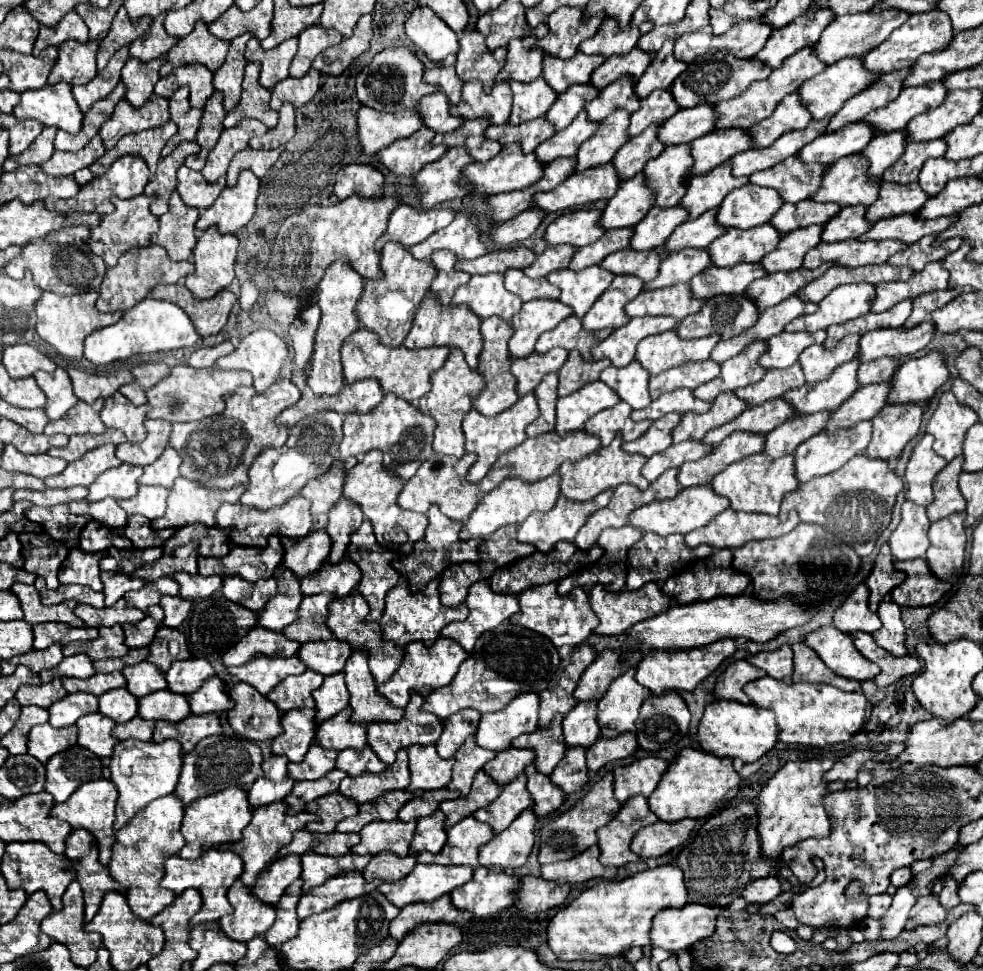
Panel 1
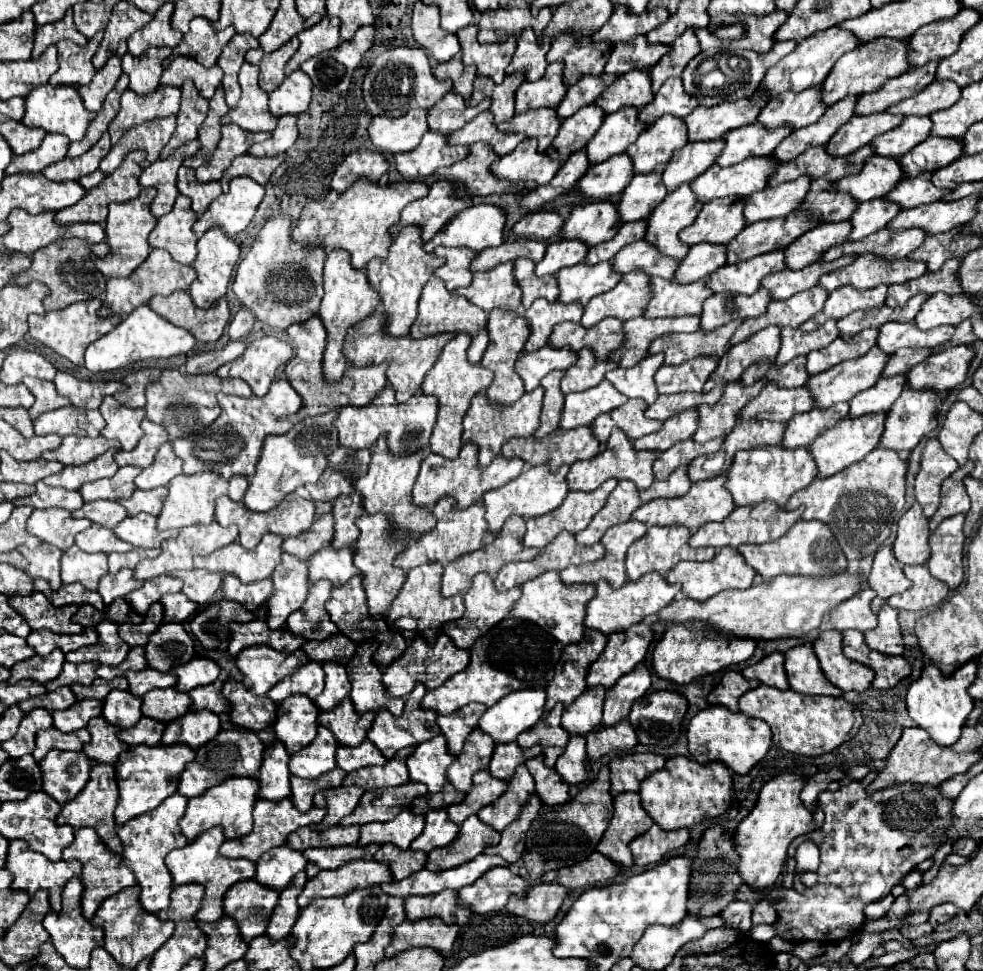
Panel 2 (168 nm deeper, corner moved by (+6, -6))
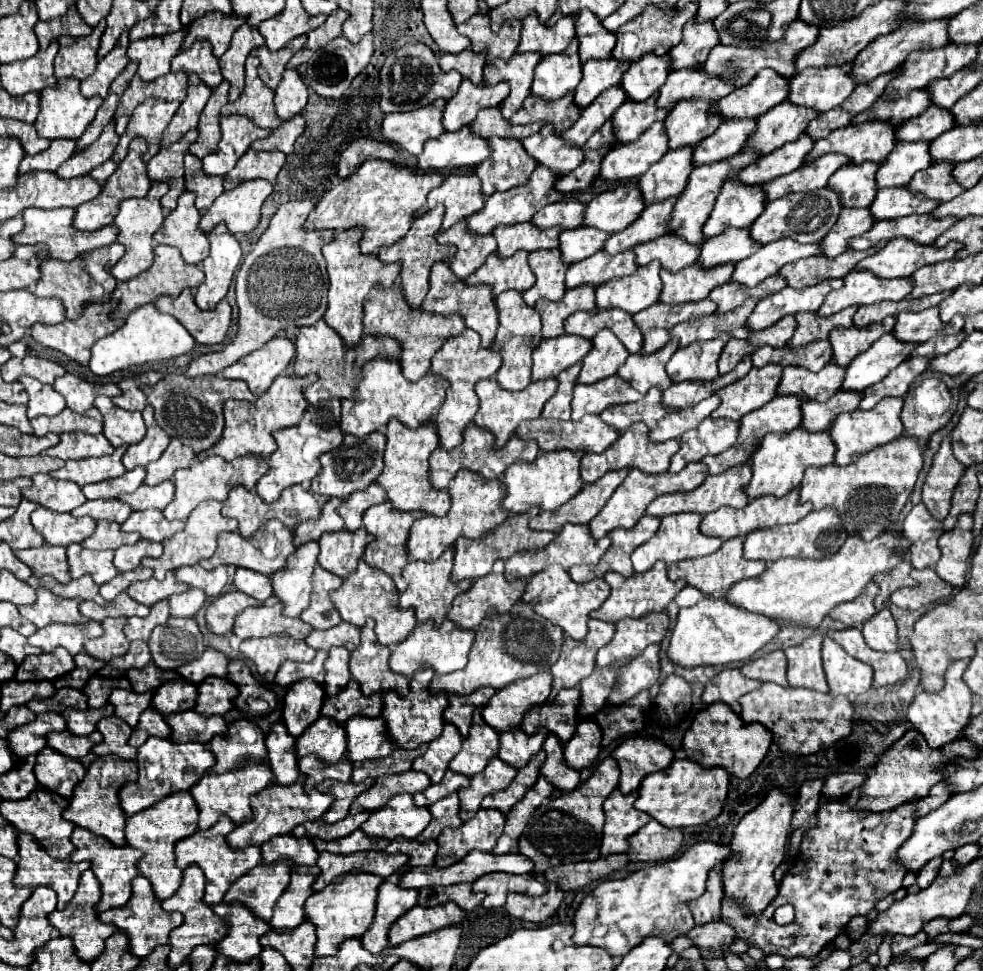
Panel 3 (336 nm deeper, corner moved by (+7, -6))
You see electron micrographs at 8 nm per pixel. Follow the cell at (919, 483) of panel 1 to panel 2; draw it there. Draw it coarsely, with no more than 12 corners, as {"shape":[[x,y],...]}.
{"shape":[[938,439],[922,449],[914,497],[932,517],[940,483],[958,469]]}

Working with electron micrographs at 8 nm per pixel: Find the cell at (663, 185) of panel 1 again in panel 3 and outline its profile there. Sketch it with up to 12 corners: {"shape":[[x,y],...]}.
{"shape":[[727,119],[695,145],[693,163],[731,157],[755,119]]}

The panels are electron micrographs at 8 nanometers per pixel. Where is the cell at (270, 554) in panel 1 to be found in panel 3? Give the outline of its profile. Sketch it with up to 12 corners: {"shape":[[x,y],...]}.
{"shape":[[277,519],[249,539],[221,533],[199,563],[253,569],[267,577],[285,565],[293,531]]}

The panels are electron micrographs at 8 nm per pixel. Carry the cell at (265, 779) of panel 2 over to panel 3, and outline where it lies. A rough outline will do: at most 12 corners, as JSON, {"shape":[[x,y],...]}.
{"shape":[[283,721],[267,735],[269,765],[275,783],[299,777],[293,735]]}

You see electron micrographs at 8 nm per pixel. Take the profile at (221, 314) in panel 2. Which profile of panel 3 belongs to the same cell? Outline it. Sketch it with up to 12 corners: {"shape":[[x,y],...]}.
{"shape":[[191,289],[161,297],[155,307],[173,315],[201,345],[221,343],[231,325],[225,299],[197,307]]}

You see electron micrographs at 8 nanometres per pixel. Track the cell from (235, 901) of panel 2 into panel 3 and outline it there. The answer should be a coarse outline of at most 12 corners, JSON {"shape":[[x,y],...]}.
{"shape":[[293,861],[259,863],[229,887],[241,901],[269,921],[289,885]]}

